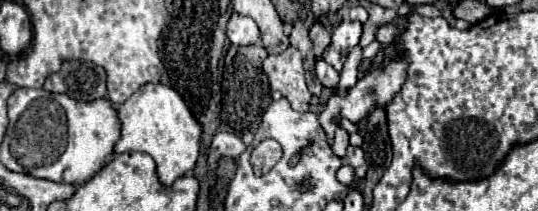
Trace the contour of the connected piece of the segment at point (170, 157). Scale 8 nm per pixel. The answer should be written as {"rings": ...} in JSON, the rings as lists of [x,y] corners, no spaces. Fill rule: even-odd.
{"rings":[[[161,82],[141,86],[125,104],[119,106],[119,118],[123,130],[115,144],[115,154],[123,154],[125,150],[147,152],[157,164],[159,180],[167,186],[195,168],[203,126],[175,88]]]}

